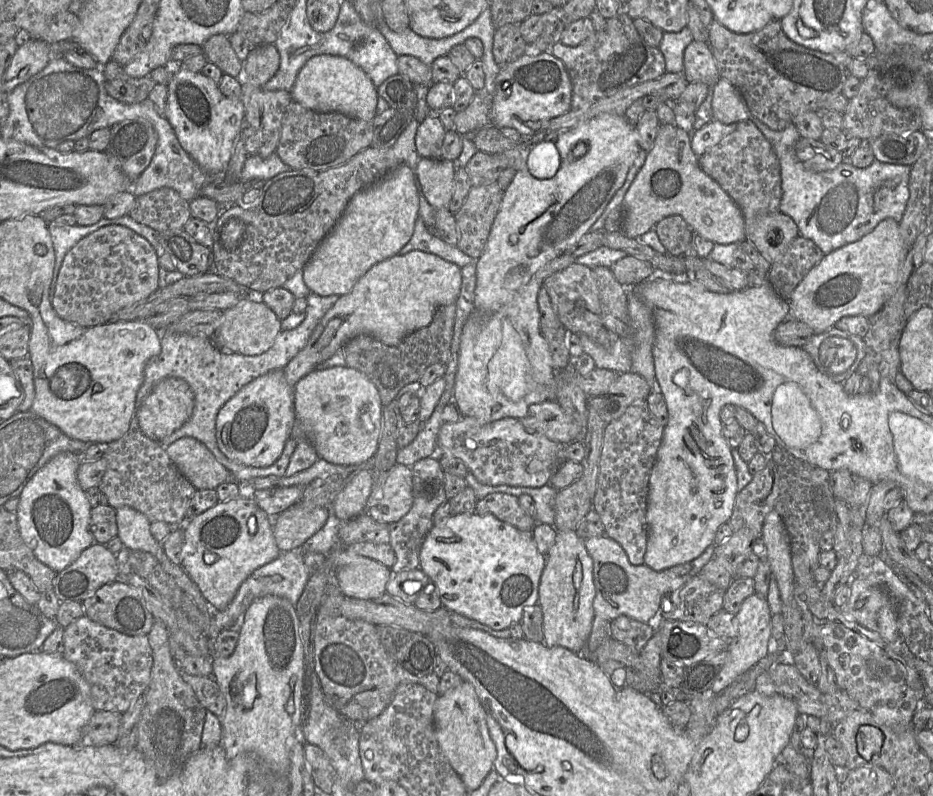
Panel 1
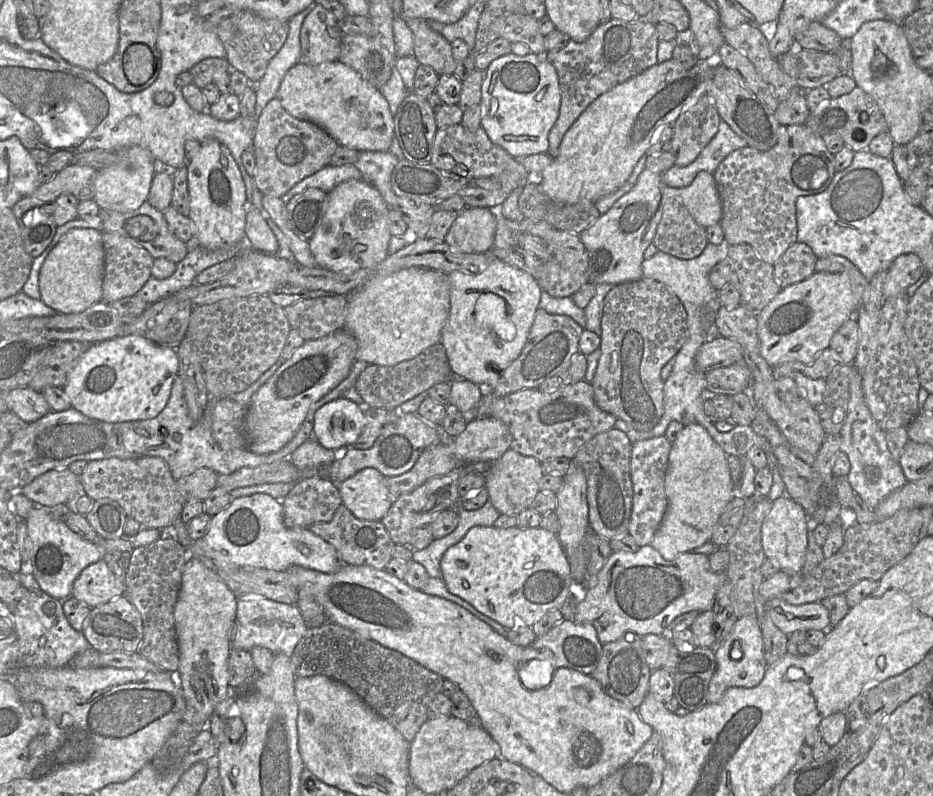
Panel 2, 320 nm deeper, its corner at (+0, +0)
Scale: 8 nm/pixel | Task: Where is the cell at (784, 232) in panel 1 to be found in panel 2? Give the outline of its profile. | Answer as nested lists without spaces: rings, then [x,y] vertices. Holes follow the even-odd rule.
[[[793,243],[774,264],[774,279],[784,289],[809,278],[816,272],[818,257],[805,243]]]

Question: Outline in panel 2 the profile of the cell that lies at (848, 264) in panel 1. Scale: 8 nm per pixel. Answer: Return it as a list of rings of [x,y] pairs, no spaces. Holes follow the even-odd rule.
[[[815,272],[806,280],[781,289],[759,314],[757,332],[761,355],[772,368],[786,362],[810,364],[823,350],[830,348],[832,336],[846,321],[858,319],[858,307],[847,273]]]

